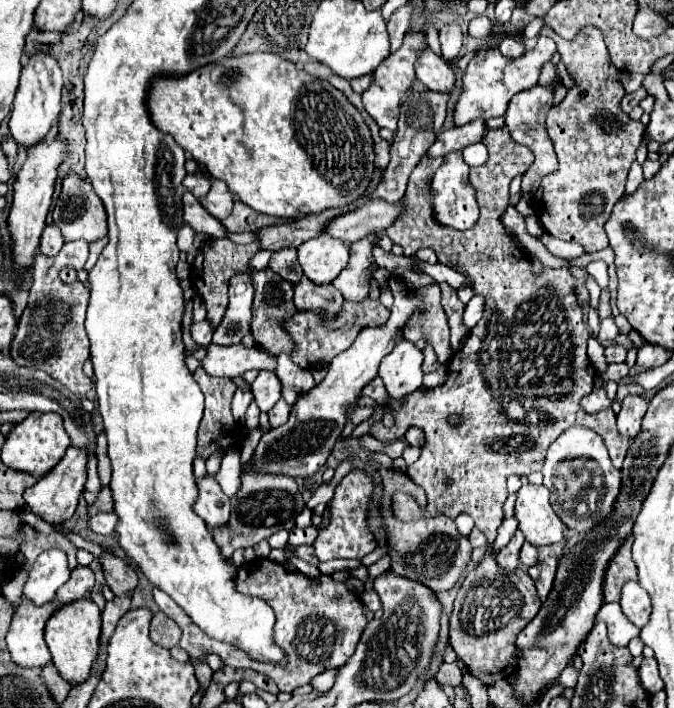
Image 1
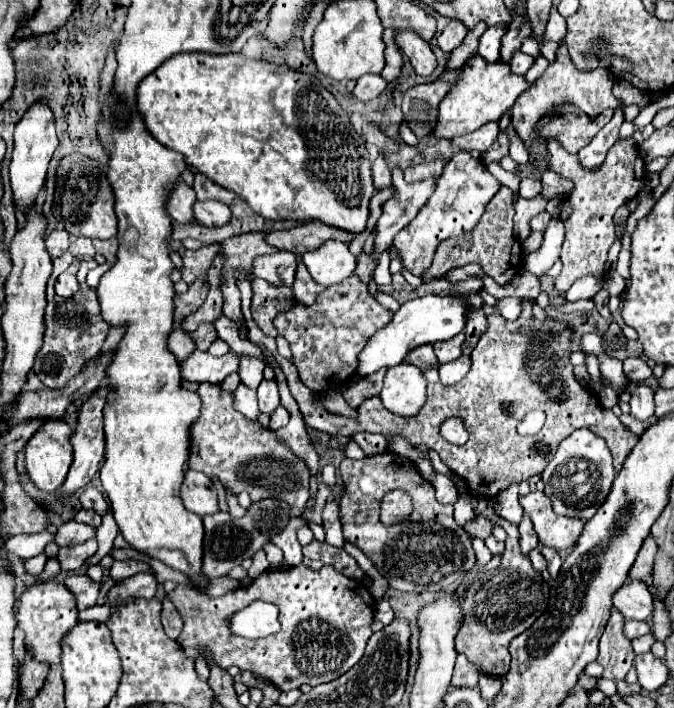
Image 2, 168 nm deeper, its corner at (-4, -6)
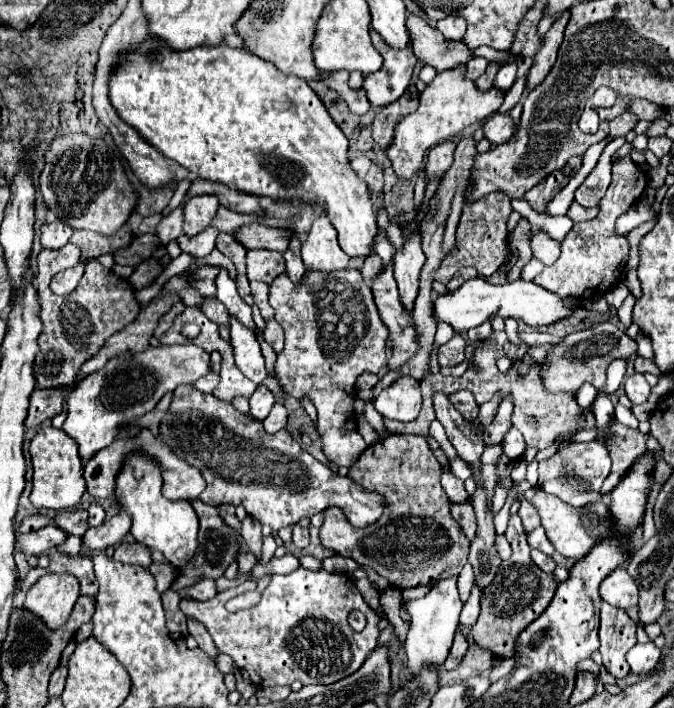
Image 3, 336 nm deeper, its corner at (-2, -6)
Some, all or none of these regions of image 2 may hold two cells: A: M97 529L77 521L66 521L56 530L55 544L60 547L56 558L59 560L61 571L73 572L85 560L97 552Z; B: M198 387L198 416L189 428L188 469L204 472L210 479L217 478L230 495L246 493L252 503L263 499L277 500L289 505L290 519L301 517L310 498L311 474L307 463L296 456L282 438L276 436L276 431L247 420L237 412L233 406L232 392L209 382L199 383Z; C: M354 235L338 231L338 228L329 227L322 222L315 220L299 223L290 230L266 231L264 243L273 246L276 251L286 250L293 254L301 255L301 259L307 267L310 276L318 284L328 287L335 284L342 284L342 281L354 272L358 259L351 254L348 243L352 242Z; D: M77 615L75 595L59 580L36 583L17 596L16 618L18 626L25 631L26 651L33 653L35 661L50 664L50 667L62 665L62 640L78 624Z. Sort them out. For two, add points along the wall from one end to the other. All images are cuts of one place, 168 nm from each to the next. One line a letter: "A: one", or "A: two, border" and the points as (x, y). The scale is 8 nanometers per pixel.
A: two, border (94, 537), (90, 536), (79, 543), (60, 547)
B: one
C: two, border (347, 243), (338, 239), (327, 239), (301, 255)
D: one

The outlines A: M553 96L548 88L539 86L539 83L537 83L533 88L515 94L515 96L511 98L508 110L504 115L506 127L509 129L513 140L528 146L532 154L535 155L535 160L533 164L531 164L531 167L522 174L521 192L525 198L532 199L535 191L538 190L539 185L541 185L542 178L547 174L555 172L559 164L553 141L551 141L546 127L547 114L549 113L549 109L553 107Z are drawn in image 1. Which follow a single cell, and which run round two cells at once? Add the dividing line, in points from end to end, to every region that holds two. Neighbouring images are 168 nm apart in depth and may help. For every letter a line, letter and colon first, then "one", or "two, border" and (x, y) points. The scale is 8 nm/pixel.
A: one

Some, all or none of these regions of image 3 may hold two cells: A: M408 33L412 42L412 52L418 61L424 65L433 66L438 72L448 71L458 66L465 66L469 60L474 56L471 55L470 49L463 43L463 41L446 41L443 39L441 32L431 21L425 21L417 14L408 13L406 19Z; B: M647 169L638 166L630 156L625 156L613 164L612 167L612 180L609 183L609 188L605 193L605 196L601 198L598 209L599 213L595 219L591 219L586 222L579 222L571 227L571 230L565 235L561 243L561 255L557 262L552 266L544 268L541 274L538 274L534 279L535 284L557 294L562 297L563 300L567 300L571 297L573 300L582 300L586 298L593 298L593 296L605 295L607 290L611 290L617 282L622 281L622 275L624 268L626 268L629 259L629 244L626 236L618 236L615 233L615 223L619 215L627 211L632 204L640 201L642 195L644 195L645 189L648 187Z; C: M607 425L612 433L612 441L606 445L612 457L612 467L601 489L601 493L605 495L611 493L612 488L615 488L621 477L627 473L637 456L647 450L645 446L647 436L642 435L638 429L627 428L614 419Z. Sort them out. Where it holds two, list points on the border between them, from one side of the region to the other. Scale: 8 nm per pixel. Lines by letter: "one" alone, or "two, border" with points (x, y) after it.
A: one
B: one
C: one

